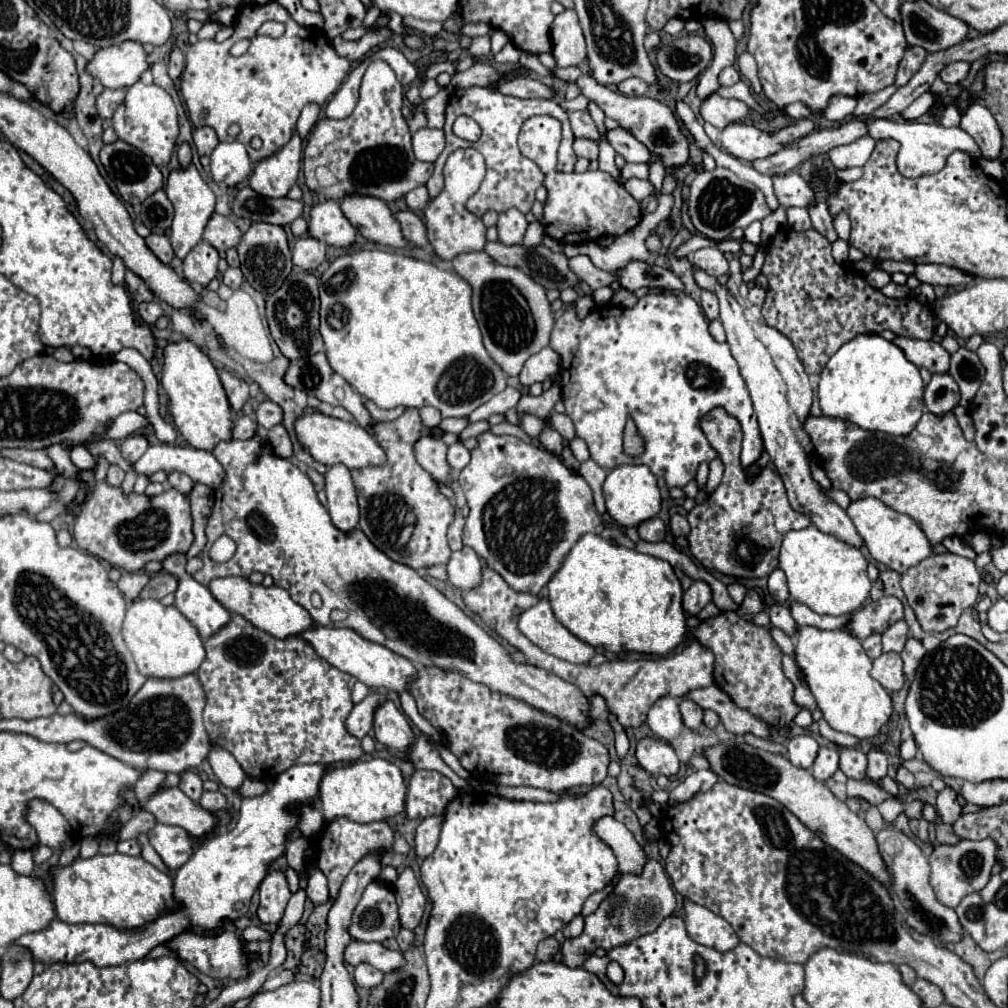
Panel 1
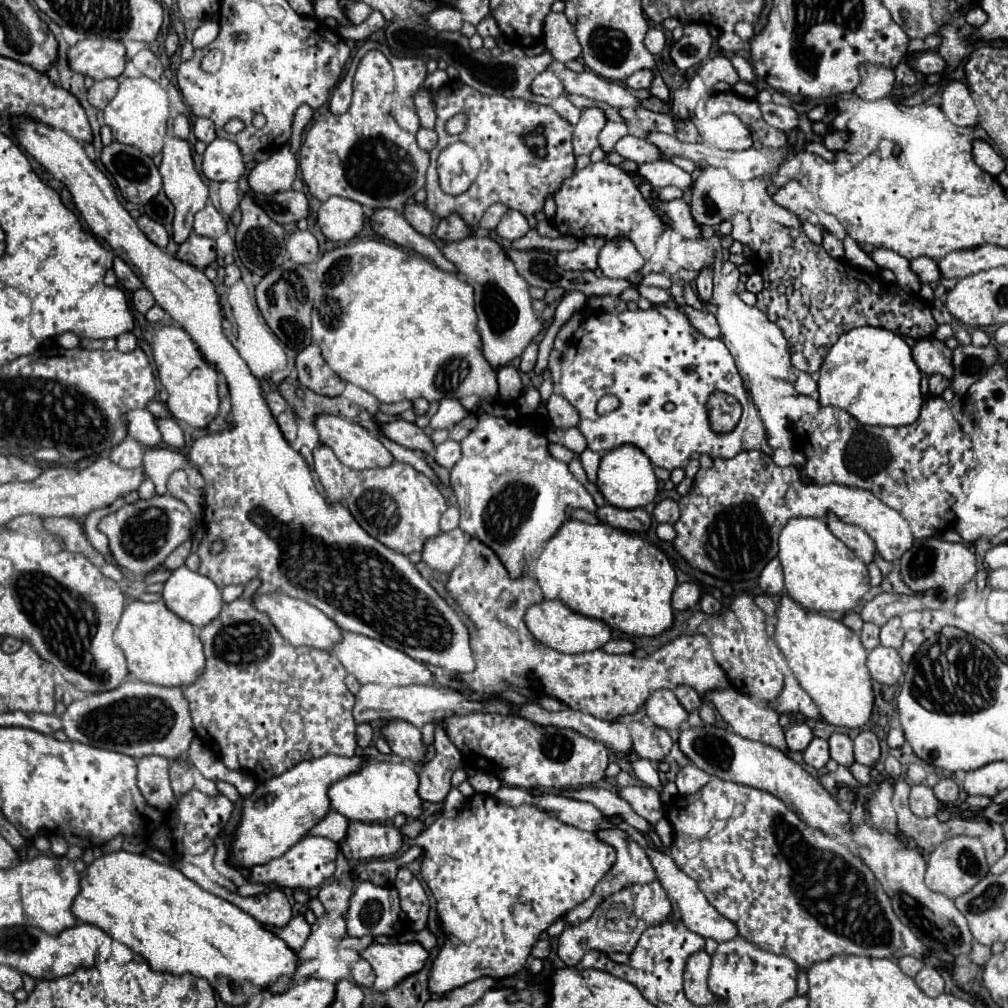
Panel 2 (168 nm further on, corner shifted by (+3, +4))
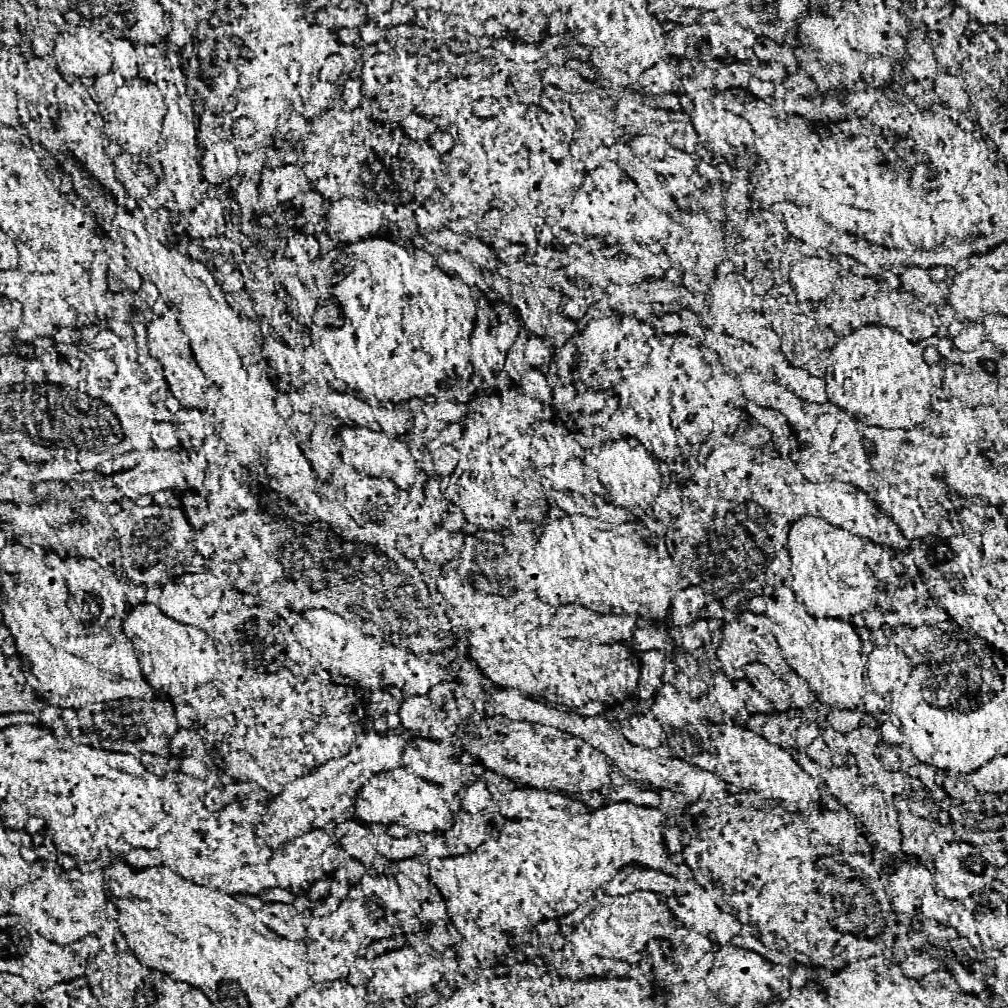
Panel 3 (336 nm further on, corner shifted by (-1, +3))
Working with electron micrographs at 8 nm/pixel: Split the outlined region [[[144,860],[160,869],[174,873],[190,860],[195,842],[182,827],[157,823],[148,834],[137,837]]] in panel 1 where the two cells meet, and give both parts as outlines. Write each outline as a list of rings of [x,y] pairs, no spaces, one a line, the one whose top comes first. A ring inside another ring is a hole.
[[[157,823],[147,837],[150,845],[174,873],[190,860],[195,851],[195,842],[182,827]]]
[[[140,834],[137,839],[141,845],[141,856],[143,859],[154,865],[154,867],[160,869],[160,871],[169,872],[168,865],[162,861],[160,855],[158,855],[155,849],[152,848],[152,845],[150,845],[147,834]]]

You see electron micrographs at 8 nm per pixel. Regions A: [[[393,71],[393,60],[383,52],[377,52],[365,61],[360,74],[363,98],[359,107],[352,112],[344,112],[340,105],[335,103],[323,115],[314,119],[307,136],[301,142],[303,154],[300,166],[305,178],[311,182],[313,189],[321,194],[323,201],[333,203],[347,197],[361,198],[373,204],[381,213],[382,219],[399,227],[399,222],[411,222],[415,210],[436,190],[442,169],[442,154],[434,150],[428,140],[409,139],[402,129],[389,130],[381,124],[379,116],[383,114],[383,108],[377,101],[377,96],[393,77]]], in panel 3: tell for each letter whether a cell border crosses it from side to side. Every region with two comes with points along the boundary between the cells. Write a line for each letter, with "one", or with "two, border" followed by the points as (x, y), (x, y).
A: one

